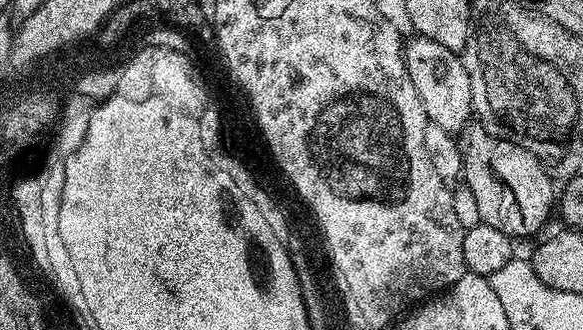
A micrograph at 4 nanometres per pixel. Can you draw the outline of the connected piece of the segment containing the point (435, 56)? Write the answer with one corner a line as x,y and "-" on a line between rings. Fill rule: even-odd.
420,35
405,41
404,55
406,69
412,78
412,86
416,86
416,94
420,94
427,121
451,134
461,133
474,116
472,82
468,82
468,70
464,70
461,55
448,50
448,46
440,46
440,42
432,42
432,38

